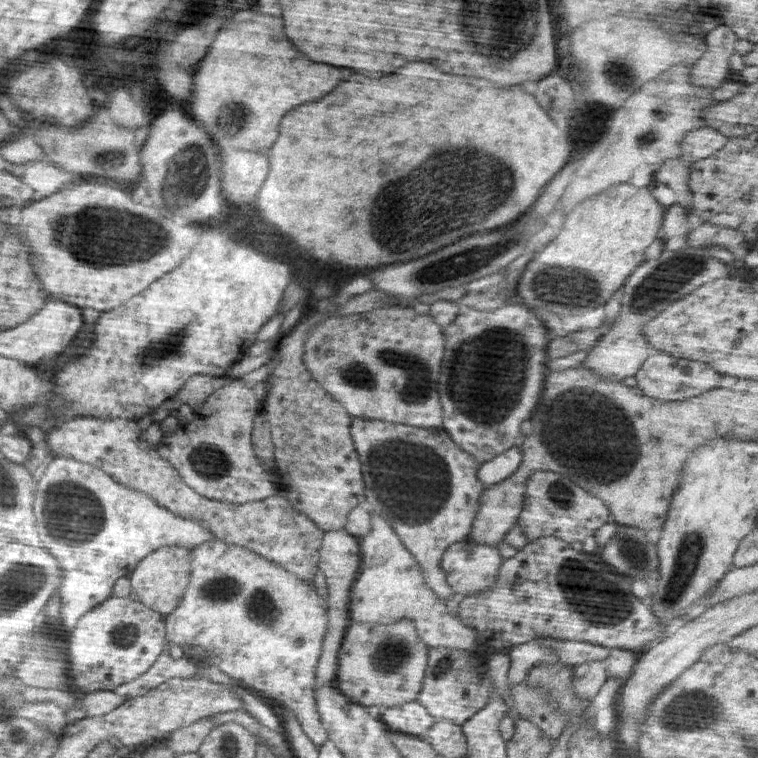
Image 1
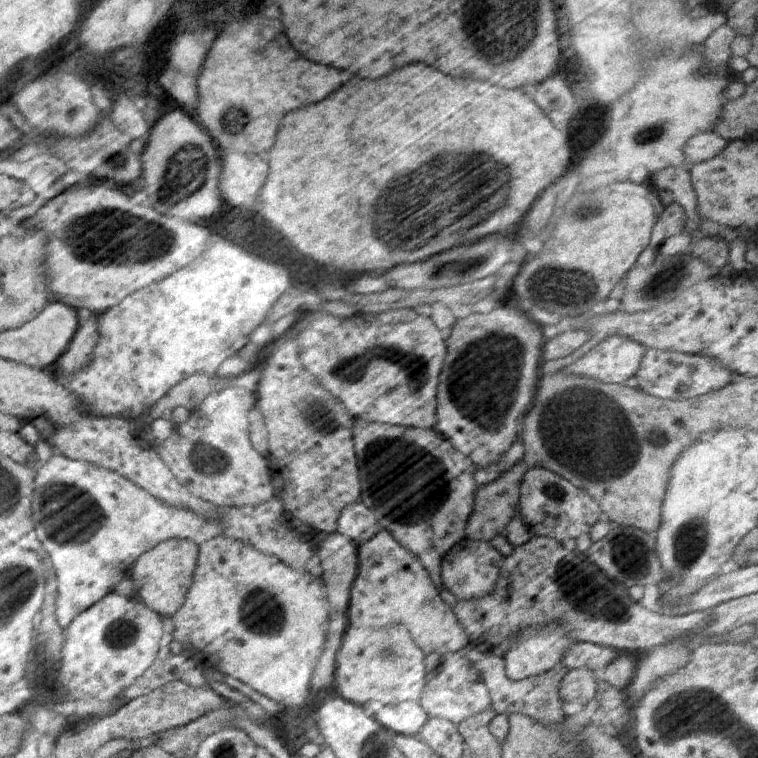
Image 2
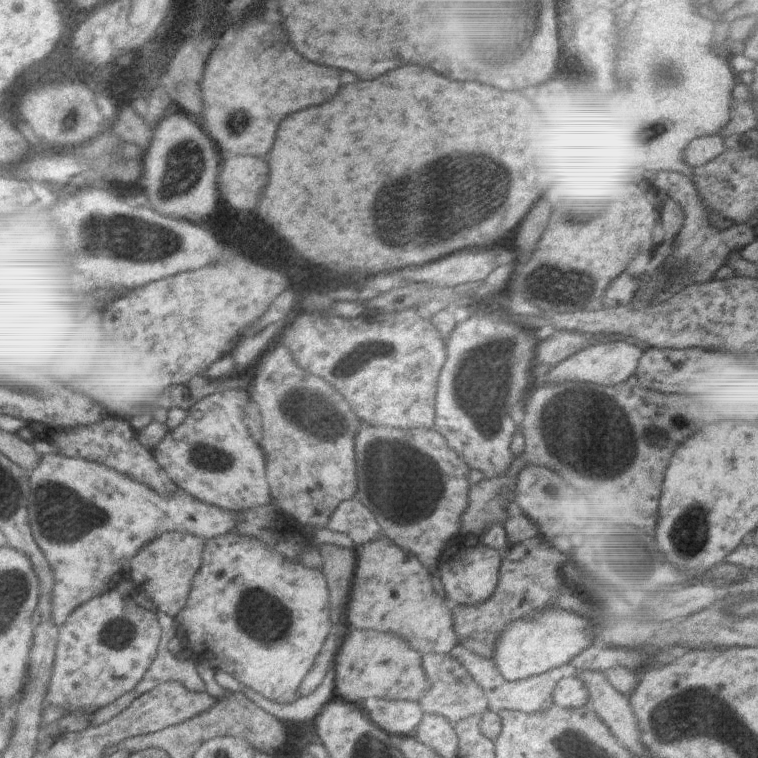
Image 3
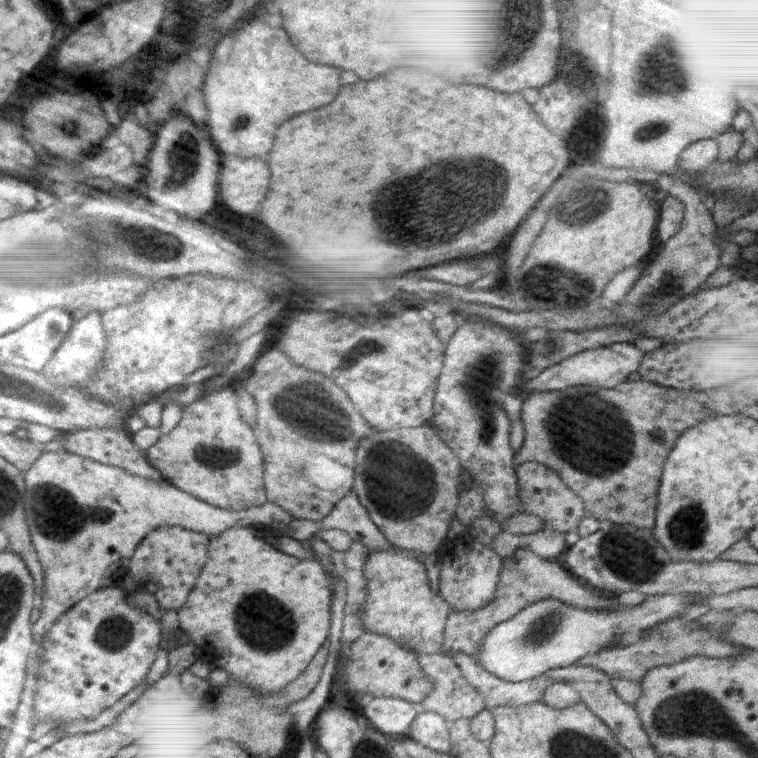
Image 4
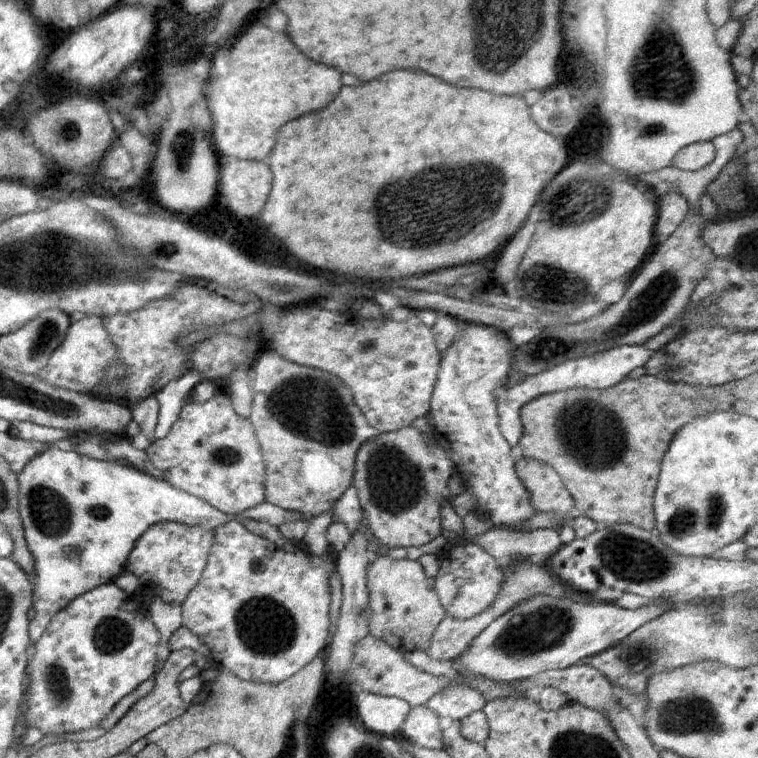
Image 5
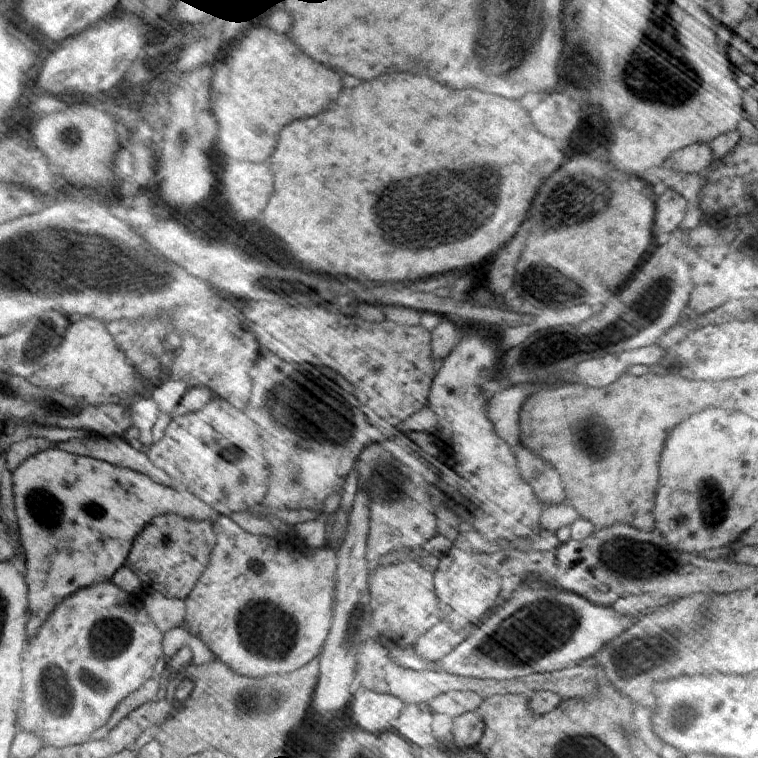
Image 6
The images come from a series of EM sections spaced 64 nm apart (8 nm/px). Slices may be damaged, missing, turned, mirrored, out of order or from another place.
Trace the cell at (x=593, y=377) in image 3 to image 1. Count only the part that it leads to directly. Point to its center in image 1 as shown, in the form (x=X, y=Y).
(x=620, y=354)

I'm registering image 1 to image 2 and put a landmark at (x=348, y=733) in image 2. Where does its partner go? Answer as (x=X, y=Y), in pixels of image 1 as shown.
(x=348, y=733)

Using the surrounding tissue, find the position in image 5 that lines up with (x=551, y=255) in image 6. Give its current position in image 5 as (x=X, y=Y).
(x=551, y=255)

